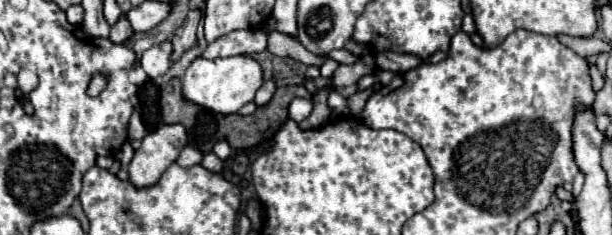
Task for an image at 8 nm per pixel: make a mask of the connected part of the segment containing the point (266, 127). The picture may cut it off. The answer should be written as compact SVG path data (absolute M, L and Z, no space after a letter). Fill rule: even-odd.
M173 77L161 91L161 115L163 115L165 123L185 125L185 129L189 133L189 145L201 149L203 153L209 153L219 137L225 137L233 149L243 149L243 147L253 147L265 139L271 139L275 135L275 129L279 129L285 123L287 107L297 95L307 95L311 99L311 93L305 89L305 85L285 85L275 91L273 99L265 107L259 107L249 117L219 115L219 113L207 111L203 107L195 107L195 103L187 103L187 99L183 99L183 93L181 93L181 81L177 77Z

